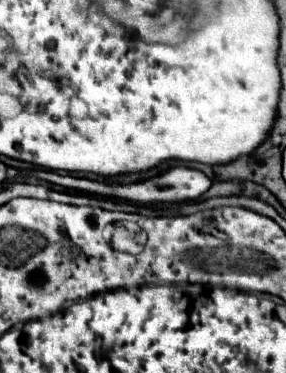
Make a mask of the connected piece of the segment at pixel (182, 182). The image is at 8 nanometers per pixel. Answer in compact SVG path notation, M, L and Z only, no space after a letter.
M170 167L168 171L150 177L146 181L138 181L134 185L110 185L104 181L90 181L84 177L72 177L72 175L60 175L60 173L43 168L33 168L29 171L31 174L37 175L37 178L50 184L66 187L71 191L84 191L84 193L100 193L100 195L112 195L112 197L122 197L122 199L134 199L134 201L186 201L186 199L198 199L210 185L212 181L198 169L190 169L190 167Z

